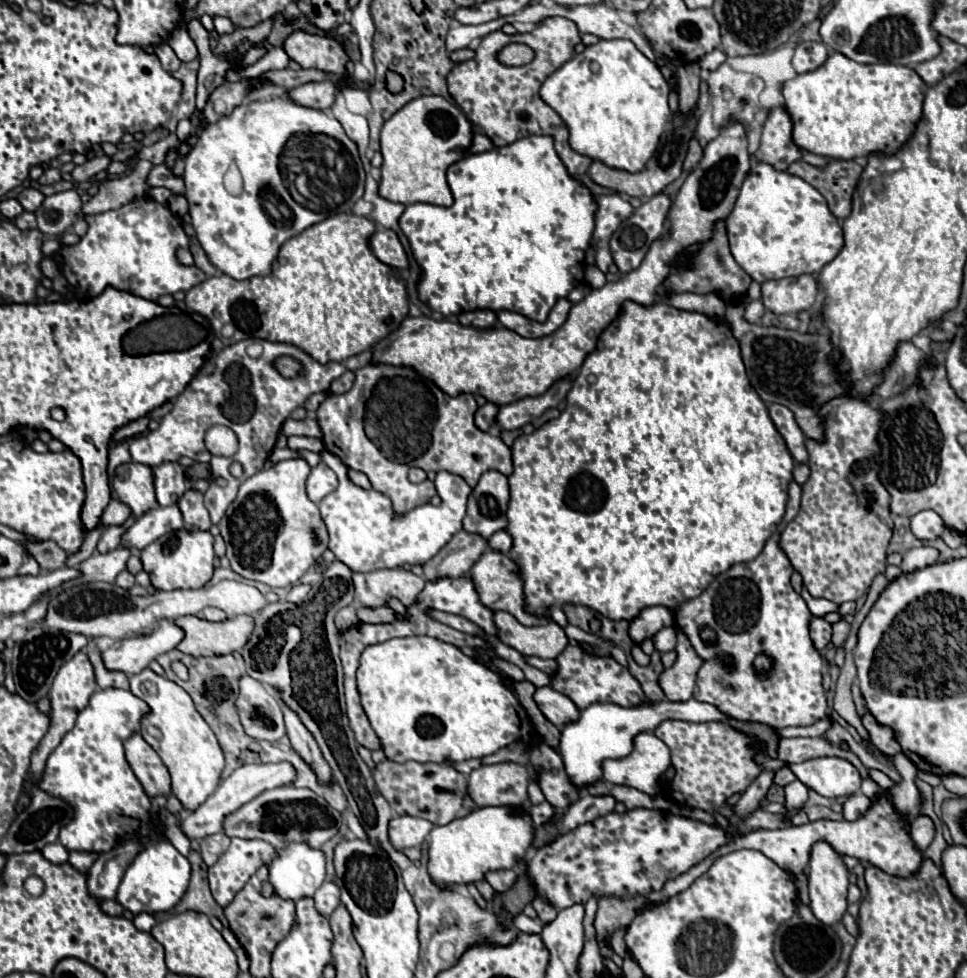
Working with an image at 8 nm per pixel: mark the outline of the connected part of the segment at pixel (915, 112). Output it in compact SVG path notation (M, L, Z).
M832 52L818 70L798 74L794 80L786 82L782 94L784 108L792 120L792 140L798 148L836 160L852 160L856 156L868 156L870 152L892 154L906 144L922 114L922 90L926 90L926 84L912 68L898 64L858 64Z

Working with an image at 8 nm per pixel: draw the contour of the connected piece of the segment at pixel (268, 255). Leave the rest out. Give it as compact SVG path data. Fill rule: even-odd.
M272 98L238 106L230 116L210 124L200 132L198 144L186 156L184 170L186 200L190 206L196 238L208 260L222 274L234 280L270 274L270 266L286 240L328 216L350 212L356 200L360 200L364 194L364 178L366 174L358 156L358 148L346 136L342 124L322 110L294 104L288 98ZM304 150L314 150L320 154L320 158L302 158ZM230 164L236 164L244 178L244 192L240 196L228 196L222 184Z

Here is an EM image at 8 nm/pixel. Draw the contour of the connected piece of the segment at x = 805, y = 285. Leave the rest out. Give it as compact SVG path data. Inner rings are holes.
M814 276L768 280L762 284L762 302L774 314L798 314L808 310L818 294Z

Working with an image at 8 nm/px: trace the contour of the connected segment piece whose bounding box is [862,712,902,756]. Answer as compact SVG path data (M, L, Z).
M868 712L866 716L862 716L862 722L864 722L864 728L868 730L870 734L870 742L884 754L888 756L896 756L902 752L898 740L896 740L896 732L888 726L882 726L874 720L874 716Z

